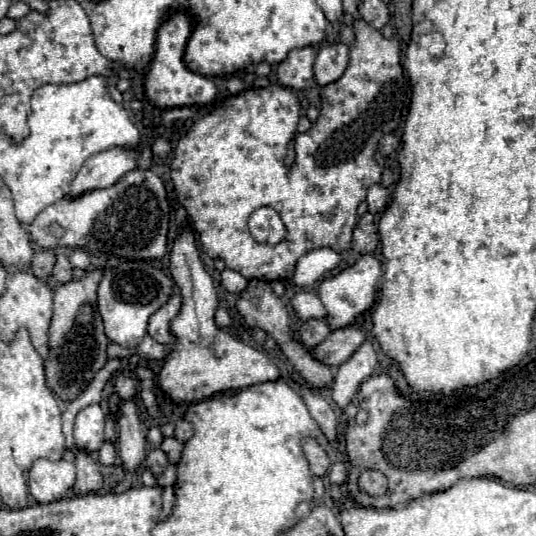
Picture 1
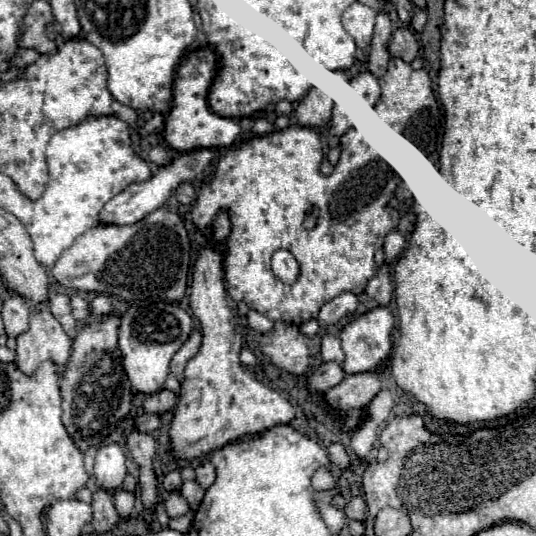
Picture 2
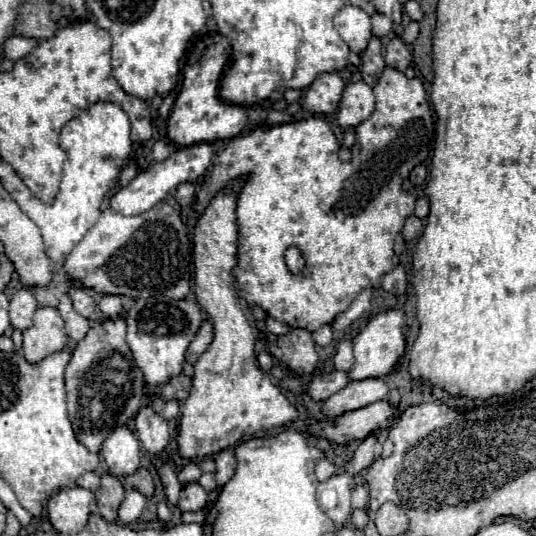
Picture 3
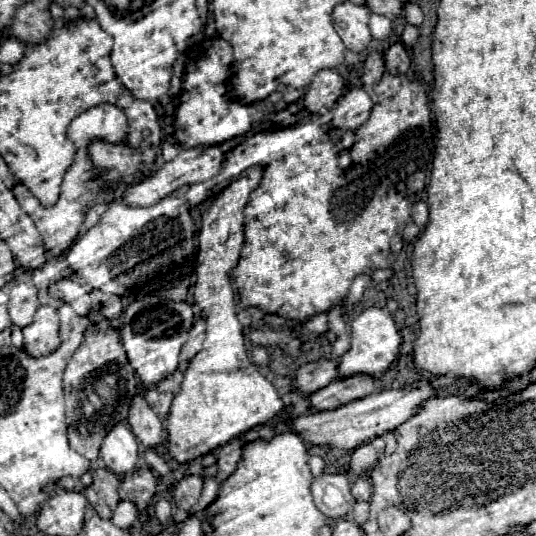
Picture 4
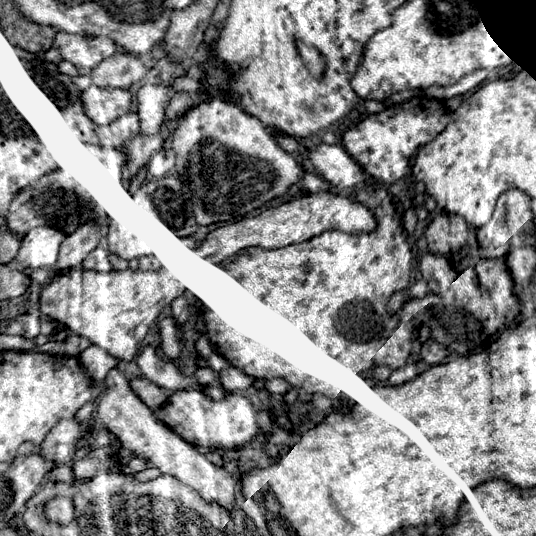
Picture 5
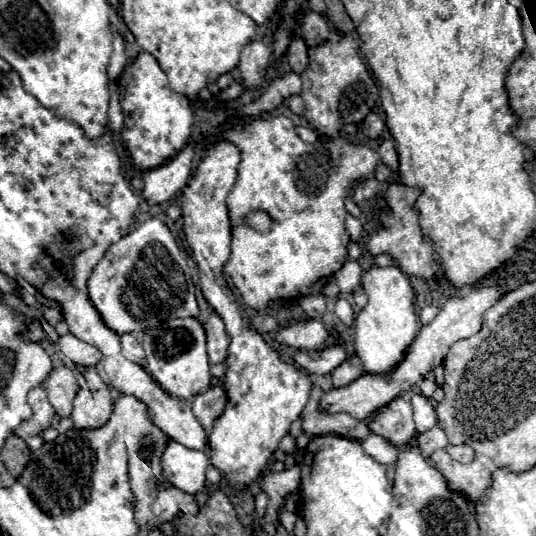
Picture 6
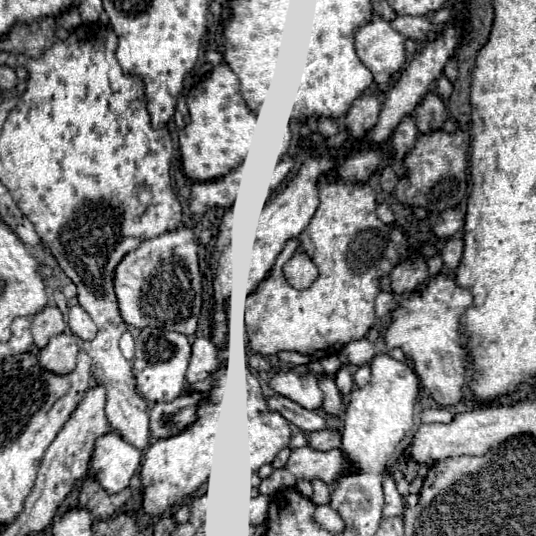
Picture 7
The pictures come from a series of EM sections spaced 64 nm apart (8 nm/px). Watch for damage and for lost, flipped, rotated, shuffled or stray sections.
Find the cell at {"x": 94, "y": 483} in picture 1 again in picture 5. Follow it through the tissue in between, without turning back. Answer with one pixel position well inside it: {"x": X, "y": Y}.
{"x": 0, "y": 246}

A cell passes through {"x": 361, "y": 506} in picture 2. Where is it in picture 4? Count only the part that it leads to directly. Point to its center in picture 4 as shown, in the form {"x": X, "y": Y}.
{"x": 362, "y": 489}

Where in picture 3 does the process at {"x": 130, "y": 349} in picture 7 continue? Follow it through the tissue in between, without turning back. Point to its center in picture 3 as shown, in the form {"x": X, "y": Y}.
{"x": 112, "y": 306}

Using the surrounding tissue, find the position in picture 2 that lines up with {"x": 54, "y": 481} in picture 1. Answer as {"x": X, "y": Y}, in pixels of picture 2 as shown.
{"x": 74, "y": 522}

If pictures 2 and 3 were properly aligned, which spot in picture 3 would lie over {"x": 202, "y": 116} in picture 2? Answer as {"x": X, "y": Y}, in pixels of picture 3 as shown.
{"x": 206, "y": 107}

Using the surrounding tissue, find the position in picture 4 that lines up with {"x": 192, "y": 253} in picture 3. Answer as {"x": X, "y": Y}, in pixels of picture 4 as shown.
{"x": 197, "y": 252}

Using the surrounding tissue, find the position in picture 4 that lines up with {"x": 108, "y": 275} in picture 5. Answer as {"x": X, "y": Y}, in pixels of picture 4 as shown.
{"x": 182, "y": 392}

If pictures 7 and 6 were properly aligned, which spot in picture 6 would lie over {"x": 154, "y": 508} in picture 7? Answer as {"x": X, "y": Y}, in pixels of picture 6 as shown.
{"x": 237, "y": 495}

